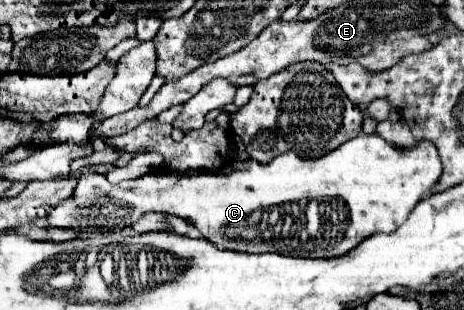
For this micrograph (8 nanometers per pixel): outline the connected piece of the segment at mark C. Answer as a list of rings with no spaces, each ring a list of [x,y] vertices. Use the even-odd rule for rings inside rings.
[[[360,133],[352,141],[340,145],[318,159],[298,159],[296,153],[288,151],[274,157],[268,165],[254,163],[252,159],[240,161],[232,165],[228,173],[200,173],[200,175],[180,175],[180,173],[162,173],[162,175],[144,175],[128,183],[128,189],[116,189],[112,193],[100,193],[98,189],[86,191],[86,195],[72,195],[70,199],[58,203],[54,211],[48,215],[50,227],[62,229],[116,229],[128,227],[138,221],[138,217],[146,211],[164,211],[170,215],[178,215],[190,223],[194,223],[202,237],[212,241],[220,249],[230,251],[276,251],[282,255],[300,255],[300,257],[332,257],[344,255],[366,239],[372,233],[392,233],[400,227],[416,203],[432,193],[436,183],[442,177],[442,161],[438,149],[432,141],[422,139],[412,147],[396,147],[384,141],[378,133],[366,135]],[[316,201],[320,205],[320,225],[312,235],[308,225],[304,225],[304,207]]]

